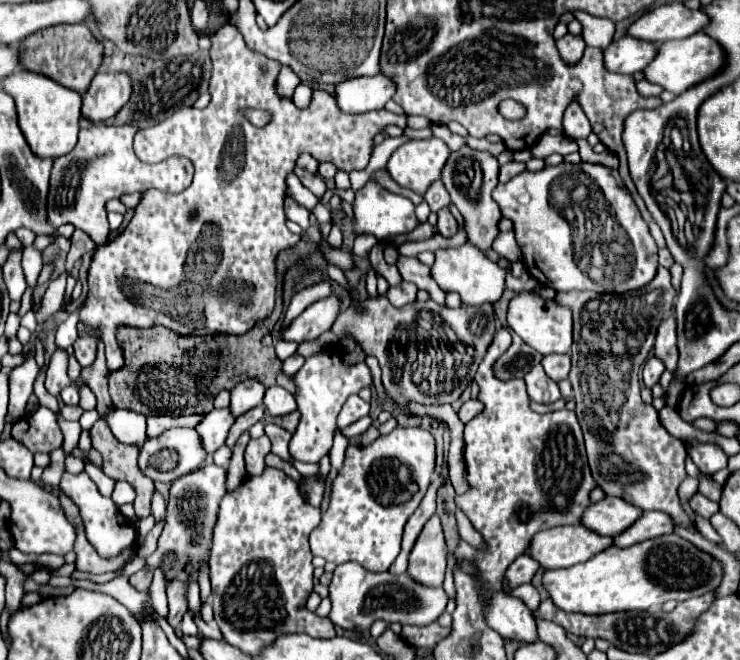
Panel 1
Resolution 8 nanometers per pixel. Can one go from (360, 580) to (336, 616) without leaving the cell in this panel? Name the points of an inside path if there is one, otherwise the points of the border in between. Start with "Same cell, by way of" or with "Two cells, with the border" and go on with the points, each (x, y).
Same cell, by way of (342, 596)

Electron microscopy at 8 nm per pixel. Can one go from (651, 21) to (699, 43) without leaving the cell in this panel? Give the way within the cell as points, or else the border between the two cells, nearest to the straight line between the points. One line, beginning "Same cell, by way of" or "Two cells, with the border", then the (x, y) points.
Two cells, with the border (657, 45), (663, 44), (664, 42), (670, 40), (688, 38), (688, 36), (692, 36), (692, 34), (696, 34), (696, 32), (702, 31)

